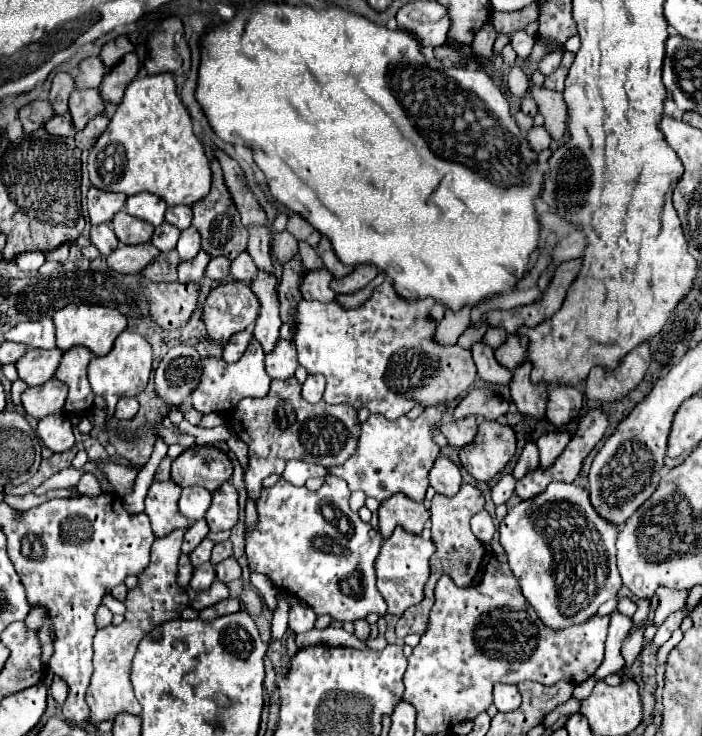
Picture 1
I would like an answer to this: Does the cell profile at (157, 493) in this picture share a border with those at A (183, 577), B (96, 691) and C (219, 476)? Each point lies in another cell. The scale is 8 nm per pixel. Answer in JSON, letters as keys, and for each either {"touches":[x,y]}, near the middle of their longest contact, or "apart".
{"A":"apart","B":{"touches":[170,532]},"C":{"touches":[176,482]}}

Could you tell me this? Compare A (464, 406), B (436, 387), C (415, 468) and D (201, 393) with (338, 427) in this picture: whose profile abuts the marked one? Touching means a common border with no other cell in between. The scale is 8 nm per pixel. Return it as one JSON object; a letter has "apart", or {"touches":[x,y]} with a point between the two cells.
{"A":"apart","B":{"touches":[340,404]},"C":{"touches":[354,450]},"D":{"touches":[252,397]}}

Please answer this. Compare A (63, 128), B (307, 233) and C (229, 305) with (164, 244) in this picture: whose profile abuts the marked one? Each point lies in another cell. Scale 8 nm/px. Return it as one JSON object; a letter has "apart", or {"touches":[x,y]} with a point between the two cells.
{"A":"apart","B":"apart","C":"apart"}

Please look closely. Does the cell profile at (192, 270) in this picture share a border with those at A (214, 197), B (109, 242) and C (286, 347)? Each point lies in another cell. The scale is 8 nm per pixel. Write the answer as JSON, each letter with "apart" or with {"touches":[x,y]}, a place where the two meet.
{"A":{"touches":[206,252]},"B":"apart","C":"apart"}

